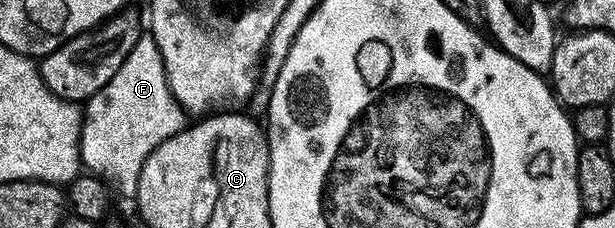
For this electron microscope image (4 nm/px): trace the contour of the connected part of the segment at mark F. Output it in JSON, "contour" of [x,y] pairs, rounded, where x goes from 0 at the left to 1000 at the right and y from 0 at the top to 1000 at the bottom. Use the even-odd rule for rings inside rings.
{"contour":[[[229,140],[228,167],[218,193],[218,215],[211,224],[198,276],[198,294],[187,316],[185,338],[179,346],[169,382],[158,399],[148,430],[140,443],[140,456],[133,478],[133,526],[130,535],[130,702],[138,746],[148,750],[154,772],[167,785],[171,798],[180,803],[195,846],[208,846],[208,855],[220,851],[221,825],[224,820],[224,785],[231,768],[231,732],[234,728],[234,702],[242,689],[244,675],[257,649],[263,627],[270,627],[270,610],[276,610],[286,583],[293,583],[307,544],[307,500],[301,496],[299,474],[286,447],[283,417],[276,399],[273,377],[273,333],[267,307],[267,281],[263,276],[263,241],[257,224],[257,206],[250,189],[246,140]]]}

